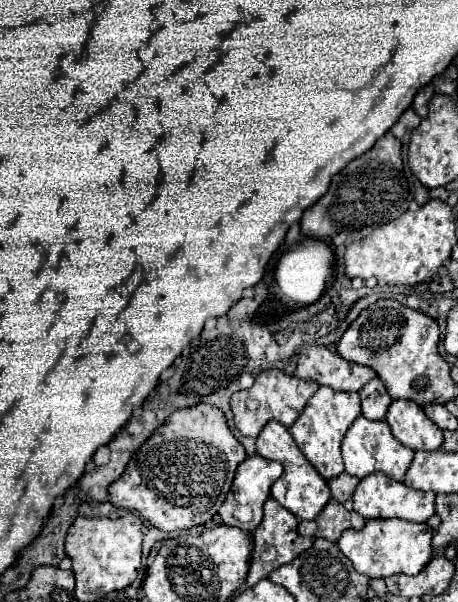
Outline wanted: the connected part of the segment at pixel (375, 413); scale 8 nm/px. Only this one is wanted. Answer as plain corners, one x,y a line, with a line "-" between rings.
374,377
370,383
366,383
360,391
362,399
362,415
370,421
382,421
386,417
388,405
392,403
384,383
380,383
378,377

